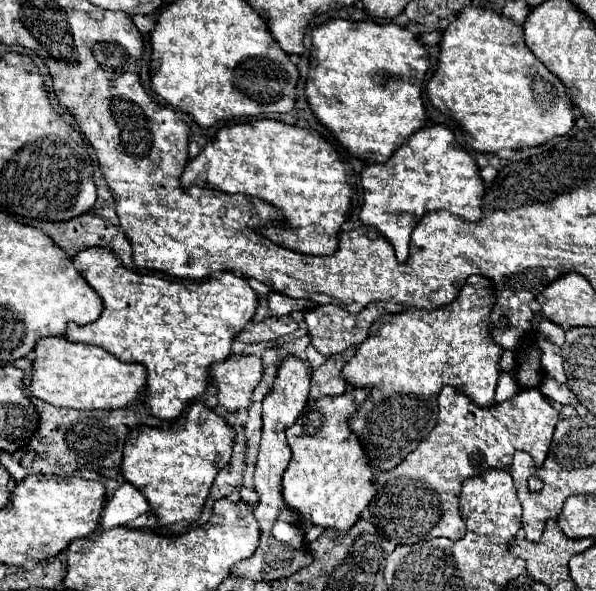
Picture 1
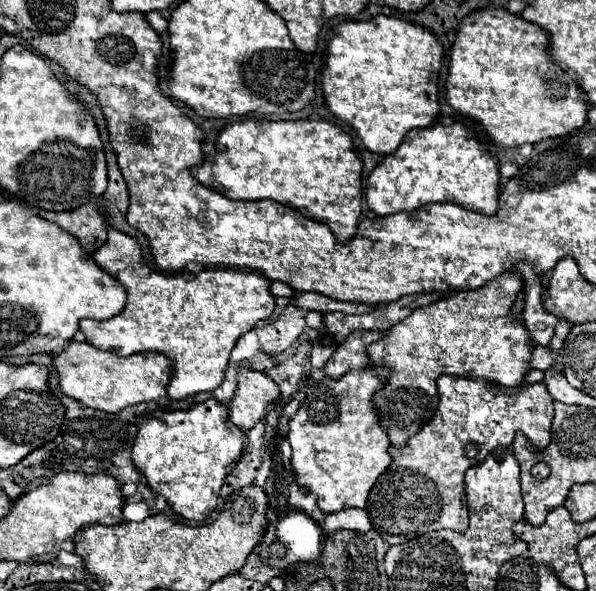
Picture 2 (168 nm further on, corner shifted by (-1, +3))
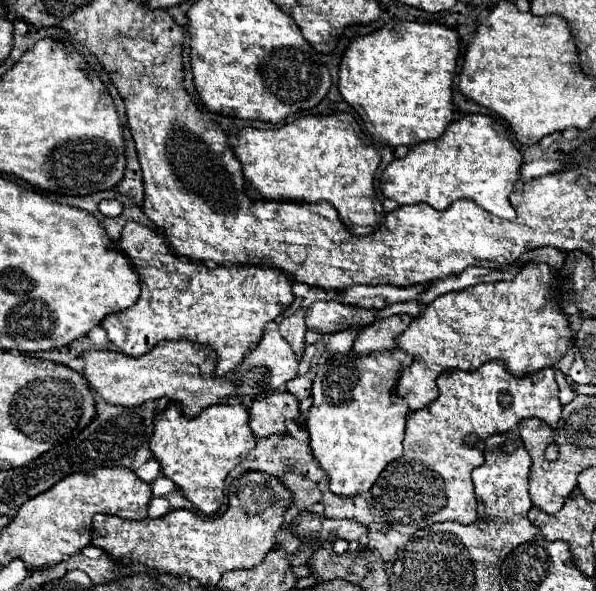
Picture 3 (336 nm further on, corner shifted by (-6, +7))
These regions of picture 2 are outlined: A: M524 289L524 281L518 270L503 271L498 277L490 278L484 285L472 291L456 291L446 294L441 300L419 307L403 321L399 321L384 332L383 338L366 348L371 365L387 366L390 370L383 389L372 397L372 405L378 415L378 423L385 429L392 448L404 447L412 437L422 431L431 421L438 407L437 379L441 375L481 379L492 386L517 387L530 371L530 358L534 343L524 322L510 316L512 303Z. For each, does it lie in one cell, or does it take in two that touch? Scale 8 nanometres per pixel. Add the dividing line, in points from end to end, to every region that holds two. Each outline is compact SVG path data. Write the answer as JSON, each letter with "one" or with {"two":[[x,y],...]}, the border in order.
{"A":"one"}

